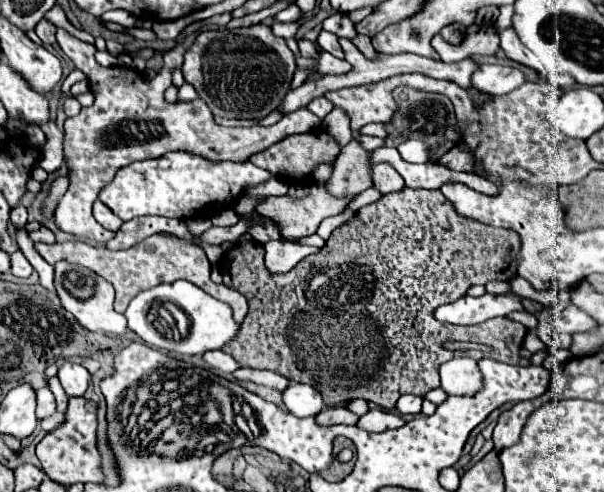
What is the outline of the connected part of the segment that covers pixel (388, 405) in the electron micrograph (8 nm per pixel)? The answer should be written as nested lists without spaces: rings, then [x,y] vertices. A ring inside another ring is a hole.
[[[412,187],[382,195],[376,203],[358,209],[350,221],[334,229],[318,253],[304,257],[292,271],[282,275],[270,275],[266,271],[256,241],[234,243],[220,259],[220,267],[224,277],[230,277],[226,285],[242,293],[250,309],[238,329],[238,337],[234,337],[230,345],[224,345],[222,351],[230,353],[240,367],[268,369],[290,381],[312,385],[322,393],[324,407],[364,399],[382,409],[392,409],[404,393],[424,397],[430,389],[440,387],[438,369],[442,363],[460,355],[474,359],[484,357],[484,353],[478,351],[448,351],[444,347],[446,341],[486,343],[494,347],[494,353],[488,355],[496,361],[528,365],[528,361],[518,355],[528,331],[522,323],[502,317],[484,321],[482,325],[458,327],[440,323],[432,315],[436,307],[464,297],[472,285],[486,285],[492,279],[510,281],[516,275],[518,251],[520,237],[512,229],[482,225],[480,221],[460,215],[440,189]]]

